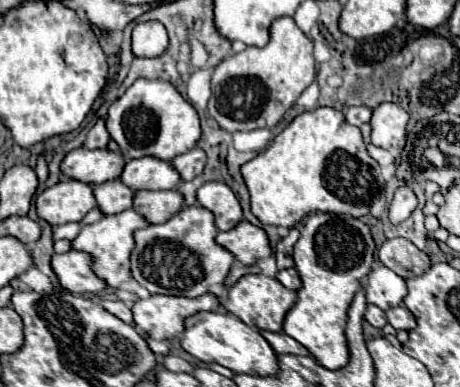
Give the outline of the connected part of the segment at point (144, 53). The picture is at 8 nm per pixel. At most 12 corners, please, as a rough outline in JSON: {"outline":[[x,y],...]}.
{"outline":[[140,22],[132,32],[134,56],[154,58],[168,48],[160,22]]}

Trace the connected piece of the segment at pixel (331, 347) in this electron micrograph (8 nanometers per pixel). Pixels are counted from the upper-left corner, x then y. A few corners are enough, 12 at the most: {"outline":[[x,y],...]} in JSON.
{"outline":[[306,216],[282,330],[348,364],[346,310],[374,262],[358,218]]}

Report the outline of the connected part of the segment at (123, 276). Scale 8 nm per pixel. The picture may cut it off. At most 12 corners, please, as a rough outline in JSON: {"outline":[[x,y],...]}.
{"outline":[[134,210],[104,216],[72,240],[108,288],[132,280]]}

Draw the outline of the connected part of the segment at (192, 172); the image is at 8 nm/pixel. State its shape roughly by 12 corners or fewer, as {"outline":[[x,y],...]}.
{"outline":[[200,148],[176,156],[170,164],[182,180],[204,170],[206,154]]}

